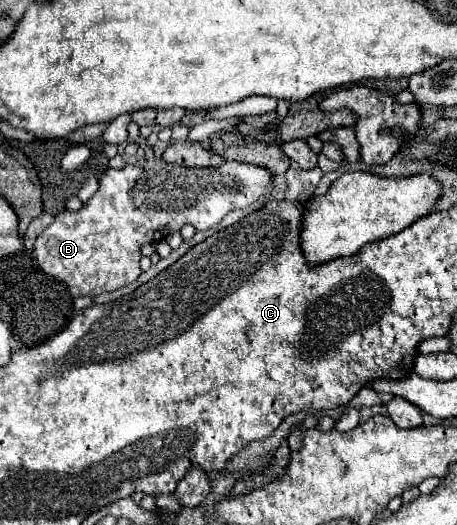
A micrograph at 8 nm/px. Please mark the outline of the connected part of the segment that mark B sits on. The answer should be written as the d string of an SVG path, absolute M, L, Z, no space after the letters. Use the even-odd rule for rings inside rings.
M153 148L145 150L145 162L127 164L121 170L105 170L99 178L99 190L93 198L83 206L77 214L69 214L63 210L55 216L55 222L43 230L43 234L35 242L35 258L41 270L55 280L67 284L71 296L97 296L103 292L111 292L133 284L139 274L139 260L141 260L141 246L155 244L165 236L179 232L183 224L191 224L195 230L207 230L223 220L225 214L249 208L261 196L267 196L273 188L273 176L267 168L257 164L245 164L235 160L225 160L219 166L209 168L187 168L179 164L163 162L155 156Z

